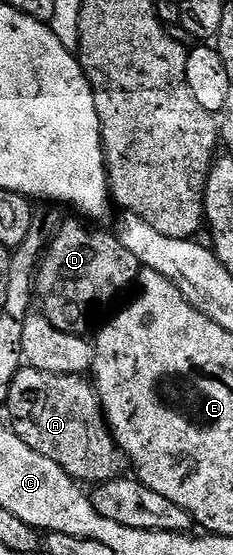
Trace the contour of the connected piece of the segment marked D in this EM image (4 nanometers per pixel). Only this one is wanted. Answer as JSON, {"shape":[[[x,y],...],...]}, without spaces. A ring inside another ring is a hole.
{"shape":[[[63,220],[58,232],[51,238],[49,245],[37,265],[36,297],[42,300],[41,312],[56,327],[65,333],[85,334],[86,324],[90,321],[90,312],[106,305],[121,289],[126,289],[135,284],[140,272],[136,255],[124,247],[124,243],[114,233],[89,233],[81,220]]]}

